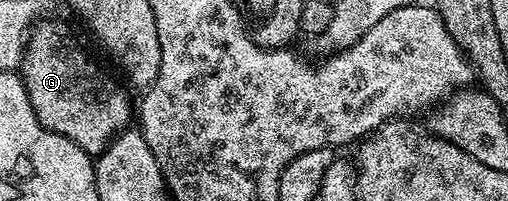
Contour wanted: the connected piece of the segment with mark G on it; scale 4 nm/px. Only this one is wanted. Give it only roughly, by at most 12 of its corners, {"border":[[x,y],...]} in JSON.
{"border":[[38,21],[19,67],[51,132],[99,156],[135,102],[67,23]]}

